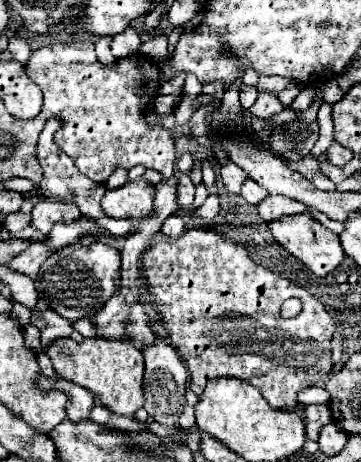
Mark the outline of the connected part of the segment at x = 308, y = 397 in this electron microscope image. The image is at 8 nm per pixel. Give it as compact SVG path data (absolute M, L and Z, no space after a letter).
M312 385L312 387L306 387L298 393L298 401L302 405L310 405L310 403L328 403L330 401L330 393L324 389L324 387L318 387L318 385Z

